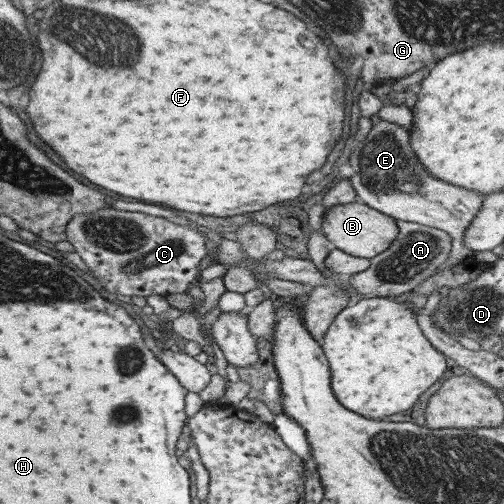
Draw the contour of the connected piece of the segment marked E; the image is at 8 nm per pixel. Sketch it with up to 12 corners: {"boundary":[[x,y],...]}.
{"boundary":[[381,119],[347,160],[359,202],[450,236],[437,273],[484,195],[433,178],[406,128]]}

